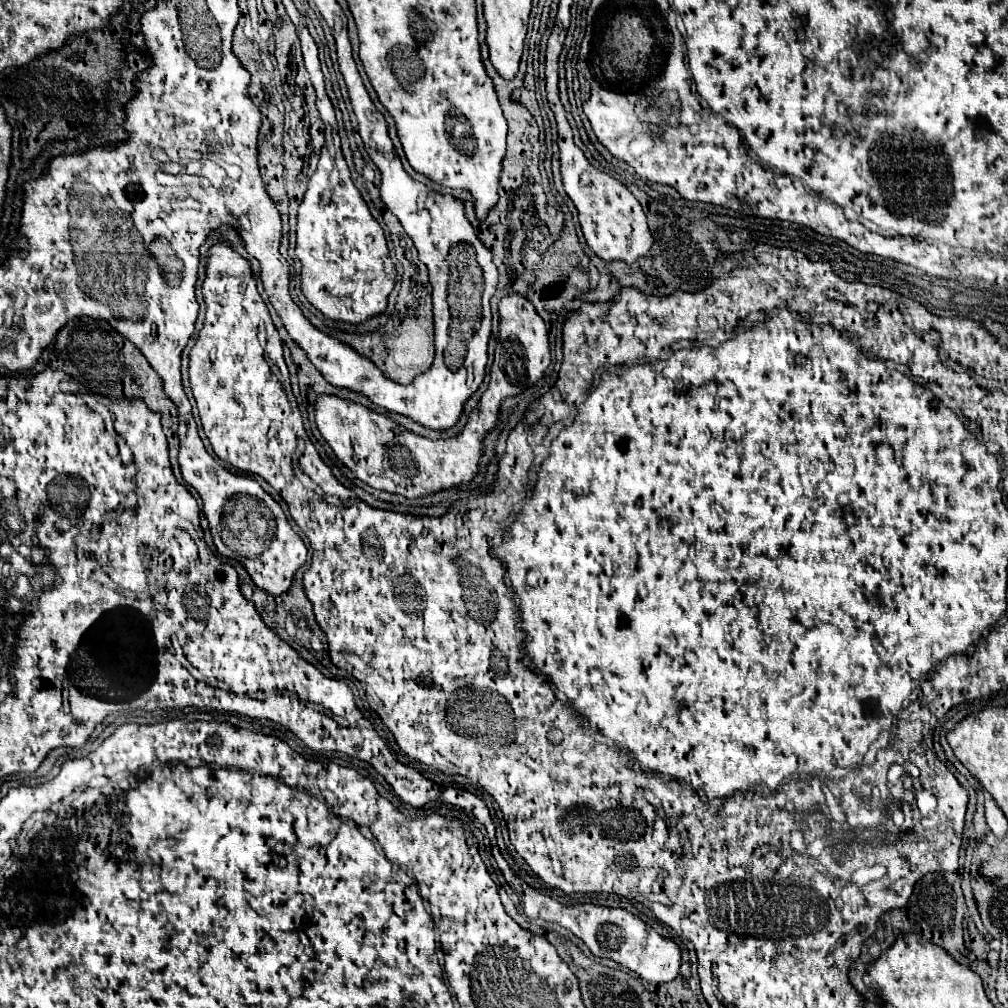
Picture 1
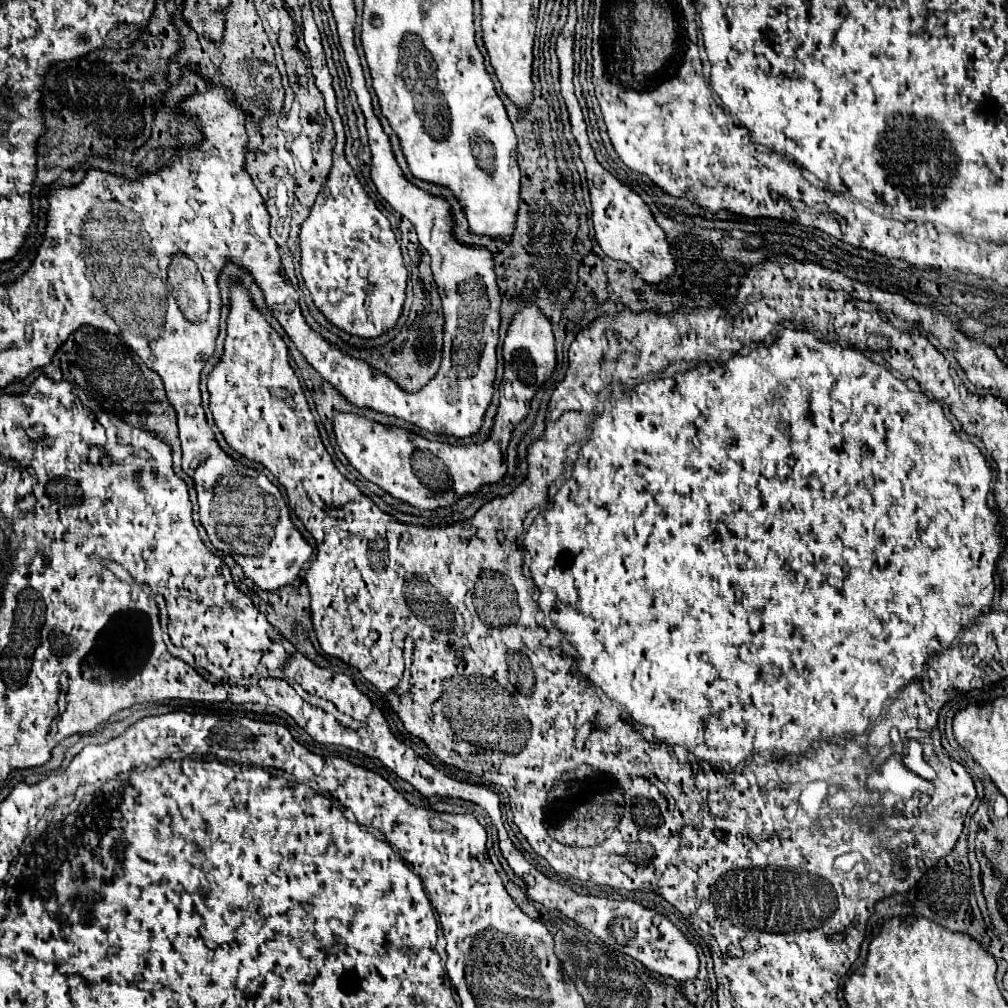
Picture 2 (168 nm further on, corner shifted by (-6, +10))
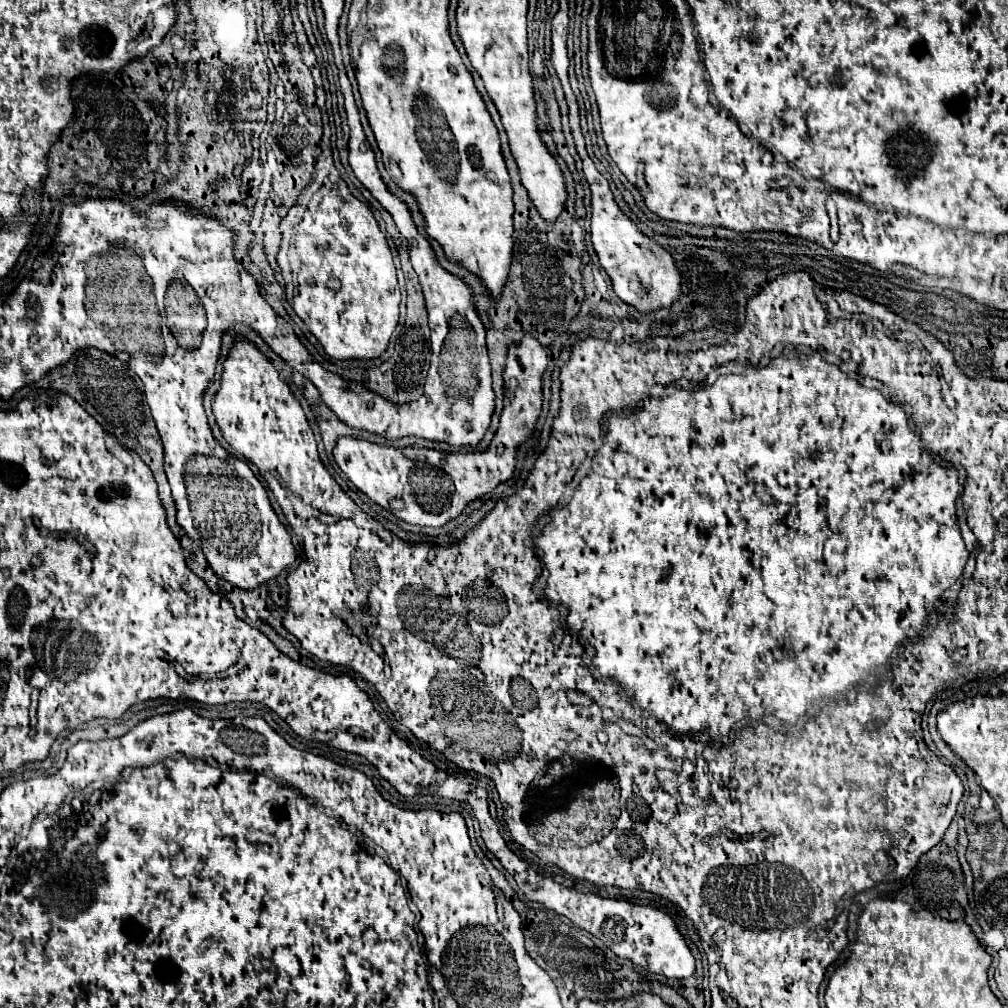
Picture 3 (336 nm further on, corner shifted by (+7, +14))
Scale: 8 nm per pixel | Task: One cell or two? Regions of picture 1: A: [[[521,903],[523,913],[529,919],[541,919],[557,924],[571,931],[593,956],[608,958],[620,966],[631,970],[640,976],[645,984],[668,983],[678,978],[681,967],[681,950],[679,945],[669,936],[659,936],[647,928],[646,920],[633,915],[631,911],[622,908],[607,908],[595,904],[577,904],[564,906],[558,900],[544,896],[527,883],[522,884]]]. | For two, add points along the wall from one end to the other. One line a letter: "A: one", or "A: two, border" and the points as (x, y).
A: one

